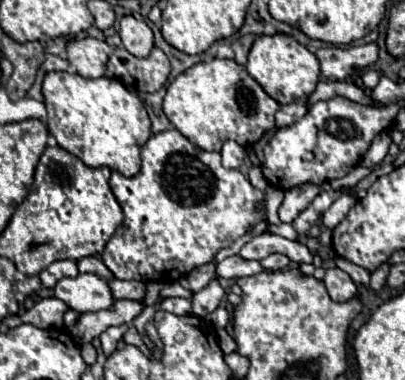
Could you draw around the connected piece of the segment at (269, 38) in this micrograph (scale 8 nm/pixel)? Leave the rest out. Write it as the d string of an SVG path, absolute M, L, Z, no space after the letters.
M286 33L256 37L248 55L246 69L262 85L262 89L282 105L306 99L316 89L320 77L320 65L316 55L312 55L302 43Z

